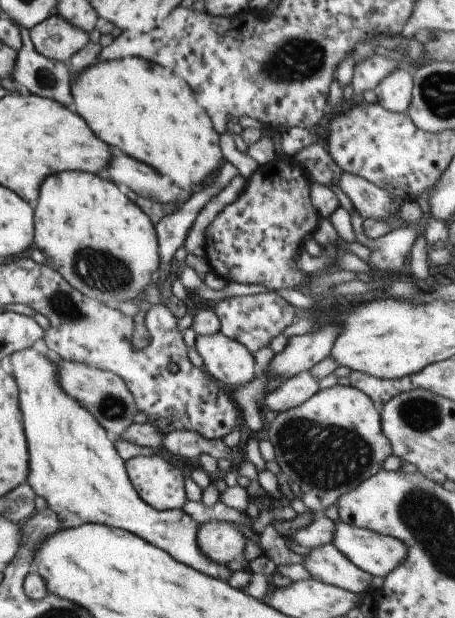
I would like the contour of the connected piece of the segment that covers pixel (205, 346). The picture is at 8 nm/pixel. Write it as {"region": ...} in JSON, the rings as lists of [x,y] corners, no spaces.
{"region":[[[220,330],[196,336],[195,349],[203,361],[203,372],[228,388],[247,384],[258,371],[244,345],[226,337]]]}

